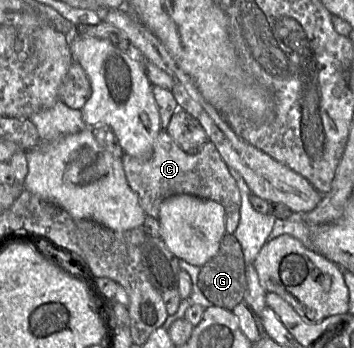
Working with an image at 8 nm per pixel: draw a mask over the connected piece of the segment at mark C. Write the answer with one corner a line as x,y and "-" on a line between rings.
161,130
149,159
138,159
126,153
121,158
127,182
138,195
139,203
148,216
158,219
163,201
174,195
189,194
221,204
225,210
226,233
236,231
240,221
240,192
227,163
212,142
208,141
196,154
187,154
166,130

